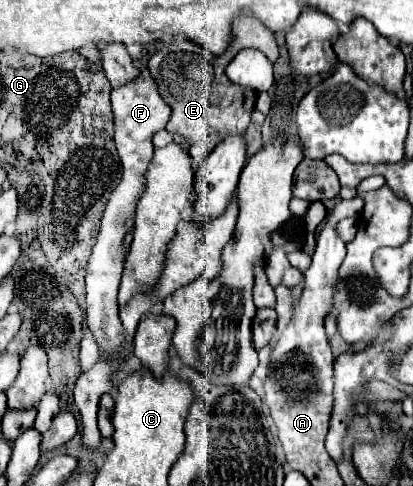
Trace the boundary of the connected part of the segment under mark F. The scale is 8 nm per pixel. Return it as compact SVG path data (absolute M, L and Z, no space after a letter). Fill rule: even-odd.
M144 70L134 82L112 90L112 110L114 110L114 142L122 162L122 180L112 192L106 210L102 214L102 224L98 232L98 240L92 248L92 256L86 268L86 326L90 328L100 356L118 354L122 348L122 322L118 316L118 284L124 268L124 224L134 216L138 196L142 196L142 188L146 184L146 168L152 160L154 146L152 136L162 130L170 118L170 108L166 108L164 100L158 94L156 82L150 78L150 72Z

